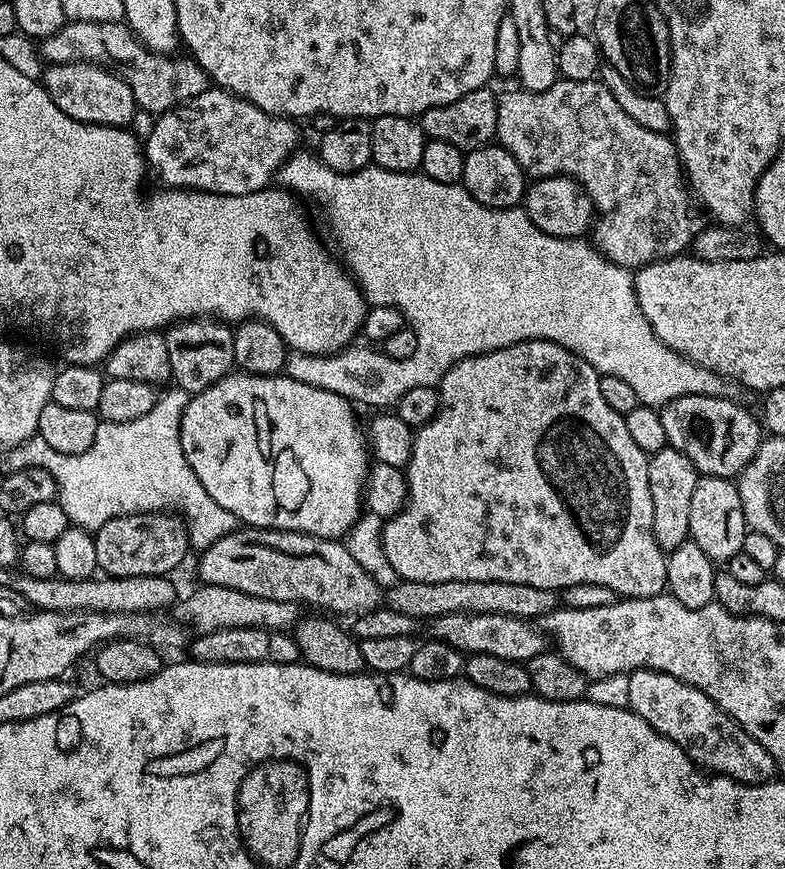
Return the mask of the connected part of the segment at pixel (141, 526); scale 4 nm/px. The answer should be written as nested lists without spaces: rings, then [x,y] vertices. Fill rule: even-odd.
[[[171,512],[119,516],[95,529],[98,569],[104,576],[168,576],[190,552],[187,523]]]

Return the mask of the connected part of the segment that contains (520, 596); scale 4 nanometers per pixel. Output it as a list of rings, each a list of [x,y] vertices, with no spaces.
[[[400,580],[386,592],[387,607],[410,614],[410,618],[431,622],[442,614],[510,614],[514,618],[539,621],[558,606],[558,596],[551,588],[522,586],[522,582],[478,582],[477,580],[451,580],[450,582],[414,582]]]

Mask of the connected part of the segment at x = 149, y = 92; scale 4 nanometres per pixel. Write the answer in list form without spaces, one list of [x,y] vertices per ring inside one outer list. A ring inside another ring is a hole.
[[[118,20],[66,22],[62,30],[50,34],[42,41],[38,51],[48,64],[75,64],[77,62],[105,66],[113,64],[115,71],[130,86],[130,90],[134,90],[136,106],[141,113],[168,112],[177,104],[192,100],[210,87],[208,76],[195,60],[184,54],[172,56],[176,54],[165,54],[163,51],[149,48],[131,32],[127,24]]]

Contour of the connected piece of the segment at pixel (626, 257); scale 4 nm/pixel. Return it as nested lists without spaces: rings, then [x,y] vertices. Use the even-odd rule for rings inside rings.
[[[561,78],[550,90],[515,91],[497,99],[496,140],[501,148],[514,154],[525,177],[569,176],[584,187],[594,209],[590,240],[606,259],[635,270],[668,256],[681,255],[687,249],[684,247],[693,243],[694,234],[702,224],[692,220],[694,196],[686,183],[676,145],[665,133],[638,126],[638,122],[614,102],[614,94],[610,94],[599,79],[574,82]]]

